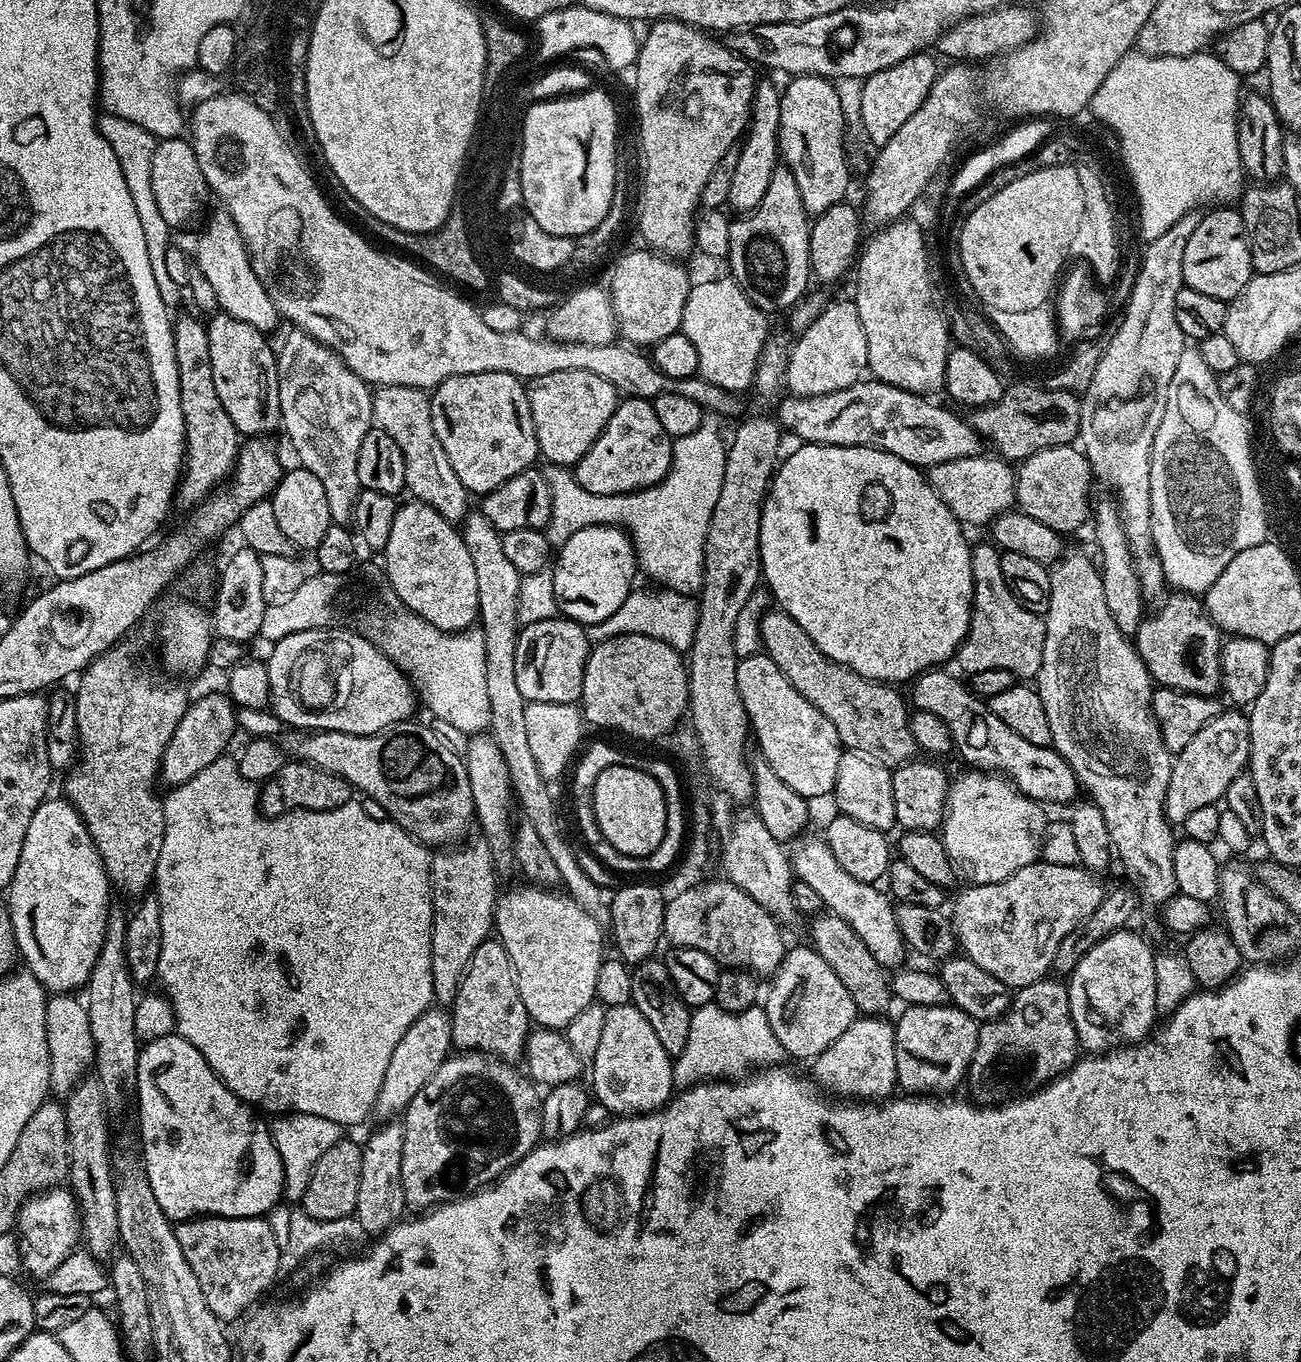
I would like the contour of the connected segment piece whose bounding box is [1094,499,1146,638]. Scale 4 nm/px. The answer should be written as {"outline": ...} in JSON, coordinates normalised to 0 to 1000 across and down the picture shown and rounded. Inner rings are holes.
{"outline":[[[854,366],[849,367],[846,370],[845,368],[841,373],[841,385],[842,382],[842,399],[846,402],[846,411],[844,408],[844,416],[846,419],[846,424],[847,424],[847,434],[850,435],[850,445],[853,447],[853,451],[856,454],[856,457],[859,459],[859,463],[862,463],[864,467],[870,468],[872,468],[875,460],[879,456],[881,452],[881,441],[878,436],[876,425],[872,417],[869,401],[865,398],[864,387],[861,383],[861,374],[858,372]]]}

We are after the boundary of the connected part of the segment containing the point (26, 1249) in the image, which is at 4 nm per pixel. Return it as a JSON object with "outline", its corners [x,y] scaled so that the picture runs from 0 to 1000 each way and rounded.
{"outline":[[[49,871],[39,872],[25,878],[15,887],[12,908],[15,913],[16,930],[28,938],[33,938],[44,931],[61,914],[63,905],[58,879]]]}

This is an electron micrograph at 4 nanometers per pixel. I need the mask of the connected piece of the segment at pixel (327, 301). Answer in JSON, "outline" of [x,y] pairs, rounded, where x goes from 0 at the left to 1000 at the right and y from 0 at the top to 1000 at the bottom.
{"outline":[[[174,68],[158,72],[158,75],[147,80],[148,85],[146,82],[146,105],[160,134],[160,140],[172,149],[170,150],[171,155],[180,160],[188,179],[191,181],[191,187],[194,189],[195,201],[198,201],[198,204],[206,212],[213,230],[218,234],[219,232],[222,239],[231,241],[254,257],[259,258],[266,269],[269,269],[269,272],[272,272],[272,275],[275,275],[275,278],[281,279],[284,283],[315,283],[331,286],[343,278],[352,275],[388,273],[405,280],[411,276],[426,275],[429,272],[453,272],[453,275],[466,278],[466,280],[472,283],[474,289],[480,291],[490,291],[502,294],[510,288],[517,288],[533,292],[533,295],[537,295],[542,303],[550,304],[553,307],[569,307],[573,305],[573,300],[566,289],[559,288],[539,278],[520,279],[517,276],[513,276],[499,262],[497,264],[492,259],[494,258],[488,255],[480,254],[477,251],[463,254],[433,253],[430,250],[420,248],[411,250],[410,247],[405,247],[403,242],[394,244],[377,242],[371,236],[370,227],[363,226],[361,221],[353,217],[353,214],[341,208],[335,209],[336,203],[322,193],[299,186],[288,178],[282,179],[266,162],[261,162],[261,157],[252,151],[248,140],[243,136],[242,131],[224,112],[224,109],[221,106],[224,105],[211,93],[204,81],[201,81],[187,69]]]}

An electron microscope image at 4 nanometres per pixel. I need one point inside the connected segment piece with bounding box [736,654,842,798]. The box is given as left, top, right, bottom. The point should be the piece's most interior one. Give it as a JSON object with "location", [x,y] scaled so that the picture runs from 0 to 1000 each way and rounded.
{"location":[613,545]}

